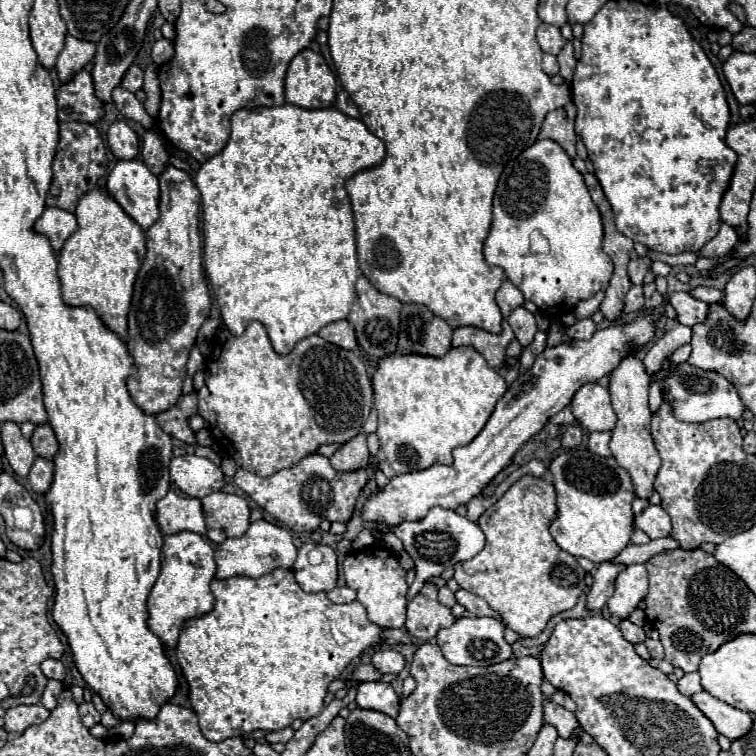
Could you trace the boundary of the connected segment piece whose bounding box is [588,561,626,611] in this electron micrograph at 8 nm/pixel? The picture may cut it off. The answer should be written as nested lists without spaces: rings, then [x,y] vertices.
[[[600,563],[600,567],[594,573],[594,583],[588,591],[588,609],[590,611],[602,611],[608,597],[614,593],[614,581],[618,577],[618,573],[622,573],[626,569],[624,563]]]

